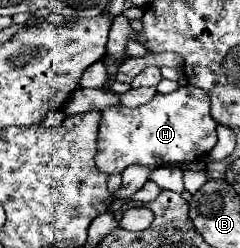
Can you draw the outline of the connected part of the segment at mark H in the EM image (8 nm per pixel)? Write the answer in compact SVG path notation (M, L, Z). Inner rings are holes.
M195 86L177 88L171 94L155 94L139 108L111 106L103 110L99 124L97 168L105 174L121 174L131 164L167 164L191 162L213 150L217 142L217 122L209 114L209 98Z

